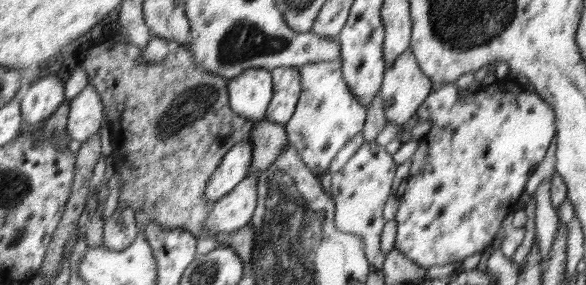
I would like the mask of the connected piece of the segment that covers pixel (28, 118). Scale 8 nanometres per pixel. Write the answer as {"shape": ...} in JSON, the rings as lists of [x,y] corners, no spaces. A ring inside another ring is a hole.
{"shape":[[[57,75],[37,80],[22,99],[21,112],[26,126],[47,120],[61,107],[64,83]]]}

